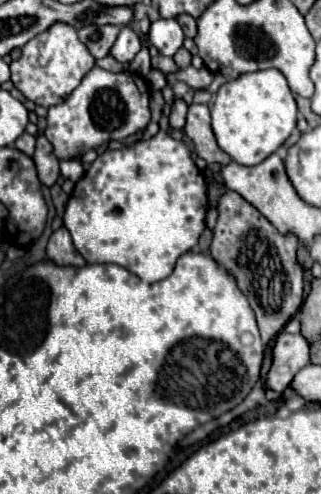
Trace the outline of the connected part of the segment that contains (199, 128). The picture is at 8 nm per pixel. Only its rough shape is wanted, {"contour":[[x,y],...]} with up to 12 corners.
{"contour":[[192,104],[184,134],[208,166],[228,164],[216,144],[210,110]]}

